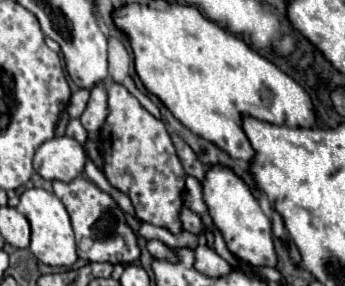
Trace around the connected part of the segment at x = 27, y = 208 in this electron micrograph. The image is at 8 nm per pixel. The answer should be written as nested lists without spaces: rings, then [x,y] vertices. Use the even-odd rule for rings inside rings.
[[[42,188],[24,190],[16,210],[20,214],[24,214],[30,222],[30,228],[32,228],[30,252],[40,262],[44,262],[48,266],[68,266],[70,268],[78,260],[76,244],[74,244],[74,232],[72,232],[72,226],[70,226],[70,216],[68,216],[64,204],[52,192],[46,192]]]

